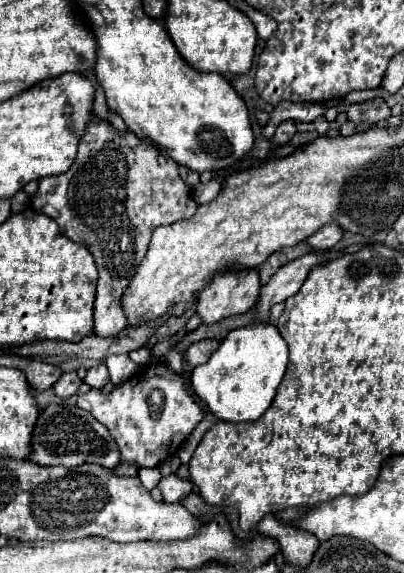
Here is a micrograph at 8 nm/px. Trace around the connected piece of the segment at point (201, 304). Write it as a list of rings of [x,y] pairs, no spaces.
[[[255,270],[217,272],[217,276],[197,294],[195,312],[203,324],[215,324],[231,316],[245,314],[259,296],[259,274]]]

